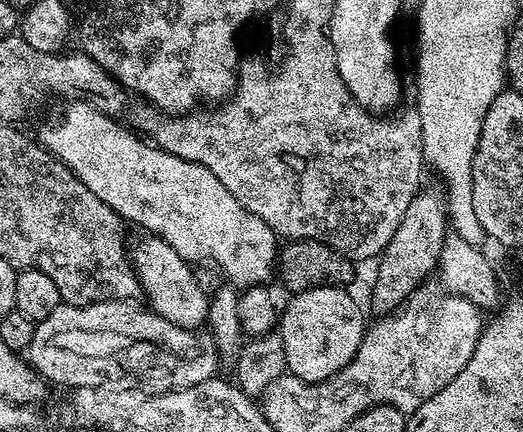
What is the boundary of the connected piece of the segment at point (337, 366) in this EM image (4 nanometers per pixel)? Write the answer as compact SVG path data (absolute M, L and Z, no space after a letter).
M340 286L311 288L295 293L291 299L285 308L283 305L278 316L278 331L286 350L286 368L291 375L302 378L306 384L317 384L319 380L325 380L342 370L352 361L354 354L358 354L358 346L366 331L366 319L360 313L355 298Z

